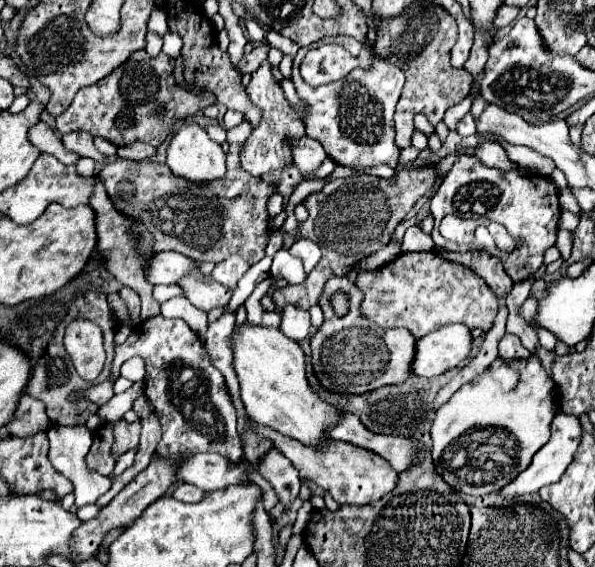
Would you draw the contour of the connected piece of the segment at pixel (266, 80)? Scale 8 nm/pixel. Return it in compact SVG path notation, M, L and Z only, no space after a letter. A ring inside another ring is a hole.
M267 60L251 74L251 82L247 84L247 94L249 94L251 102L257 108L261 108L263 120L251 132L251 136L247 138L247 142L245 142L243 150L241 150L241 164L243 164L243 168L249 174L253 174L253 176L263 176L263 174L269 174L273 170L283 170L283 168L293 166L291 164L291 150L287 148L287 142L283 138L285 138L285 134L303 136L305 134L305 126L303 126L303 120L299 118L299 114L295 112L295 108L287 102L279 82L275 80L275 76L271 72L271 64Z

